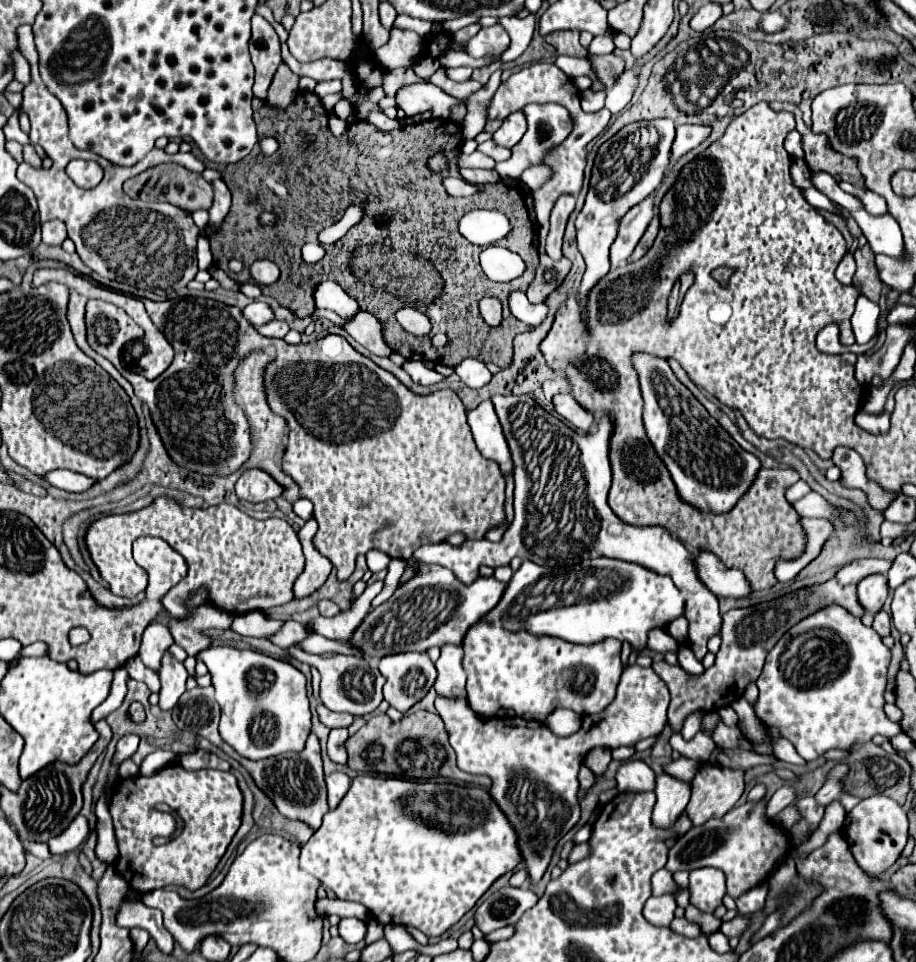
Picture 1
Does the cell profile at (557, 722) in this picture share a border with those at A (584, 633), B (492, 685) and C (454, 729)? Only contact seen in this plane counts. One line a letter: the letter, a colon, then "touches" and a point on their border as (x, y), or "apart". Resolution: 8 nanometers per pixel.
A: apart
B: touches (564, 708)
C: touches (563, 736)

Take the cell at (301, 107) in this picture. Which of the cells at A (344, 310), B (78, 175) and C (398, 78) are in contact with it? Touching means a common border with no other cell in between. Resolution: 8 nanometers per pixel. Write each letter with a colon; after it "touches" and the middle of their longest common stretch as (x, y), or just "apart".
A: touches (340, 286)
B: apart
C: apart

